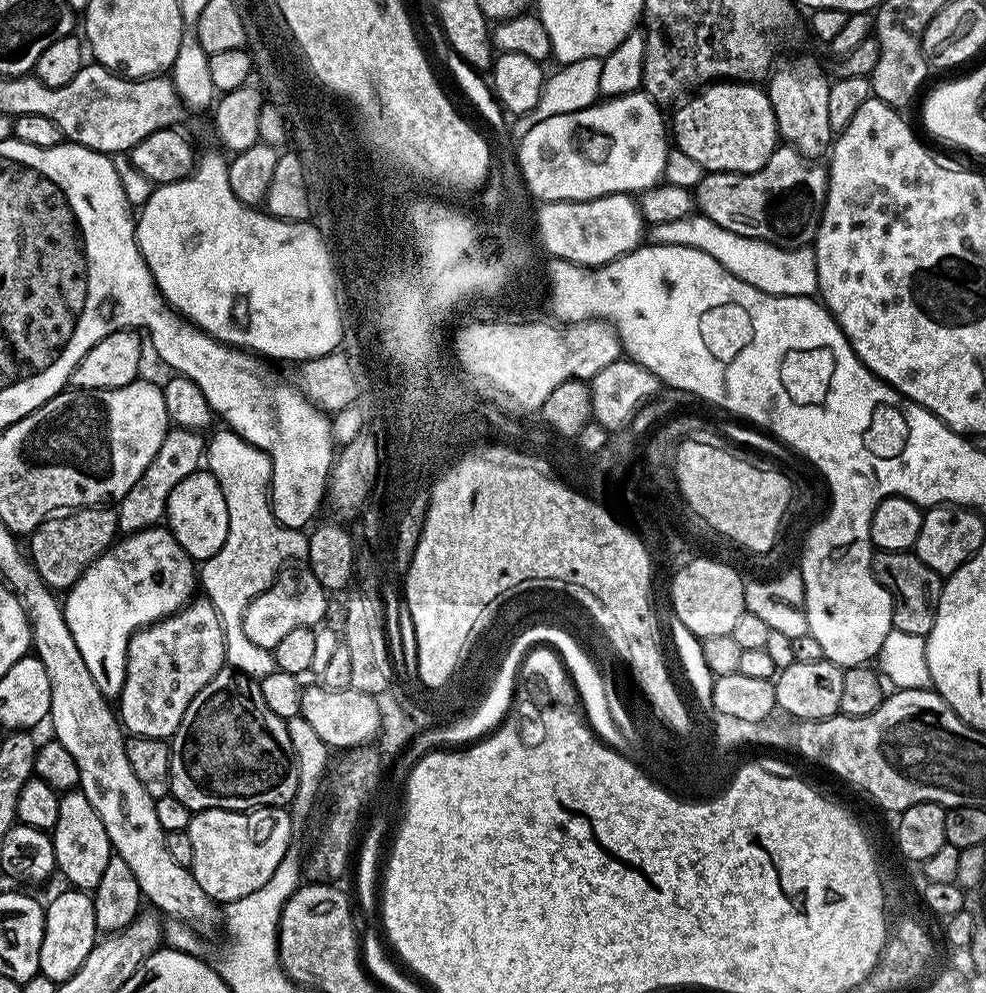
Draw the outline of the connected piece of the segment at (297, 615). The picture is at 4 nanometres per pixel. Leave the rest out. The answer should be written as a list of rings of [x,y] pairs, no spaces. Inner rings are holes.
[[[285,566],[277,574],[276,581],[265,592],[258,594],[250,606],[246,606],[242,630],[246,630],[246,638],[250,638],[254,646],[274,650],[289,630],[315,629],[323,621],[329,599],[329,593],[320,585],[318,578],[314,578],[308,567]]]

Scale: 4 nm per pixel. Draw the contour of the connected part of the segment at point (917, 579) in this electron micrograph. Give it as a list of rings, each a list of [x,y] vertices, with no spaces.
[[[898,550],[877,551],[870,560],[870,572],[883,591],[890,594],[892,599],[892,626],[895,631],[911,636],[926,638],[934,626],[934,618],[938,614],[938,602],[944,589],[944,580],[926,562],[922,562],[916,557],[915,551],[899,552]]]

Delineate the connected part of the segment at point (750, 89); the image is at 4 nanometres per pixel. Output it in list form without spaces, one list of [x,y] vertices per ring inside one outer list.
[[[721,80],[705,84],[680,106],[670,116],[675,147],[694,158],[705,173],[762,170],[778,147],[774,106],[759,83]]]

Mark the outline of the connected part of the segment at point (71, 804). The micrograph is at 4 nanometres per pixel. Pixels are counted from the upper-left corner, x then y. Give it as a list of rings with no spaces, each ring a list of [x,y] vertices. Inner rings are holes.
[[[79,790],[65,792],[58,802],[58,822],[50,830],[56,866],[59,875],[69,880],[76,890],[95,890],[98,882],[102,882],[102,874],[106,870],[106,862],[114,855],[112,843],[106,834],[106,826],[102,826],[102,818],[98,818],[98,810],[90,806],[86,794]]]

